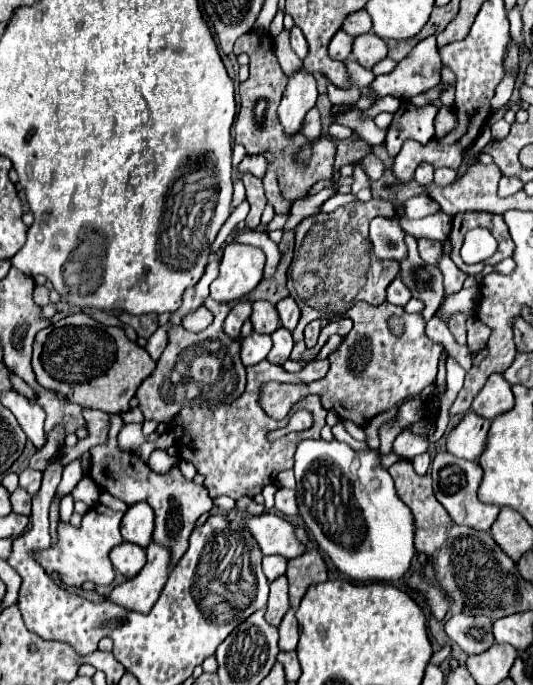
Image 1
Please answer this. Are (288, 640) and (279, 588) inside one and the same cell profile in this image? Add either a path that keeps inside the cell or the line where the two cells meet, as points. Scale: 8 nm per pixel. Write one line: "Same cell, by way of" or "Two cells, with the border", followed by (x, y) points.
Two cells, with the border (278, 628), (280, 627), (283, 617), (291, 608)

